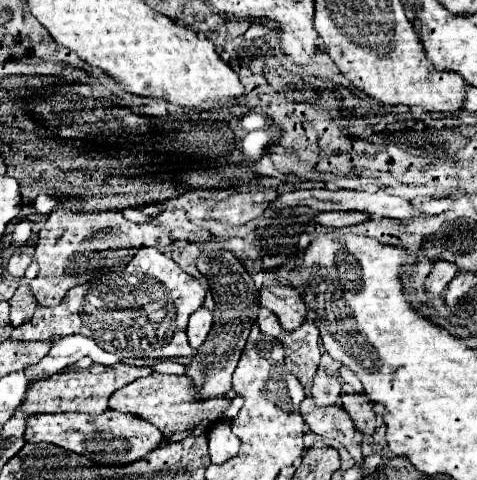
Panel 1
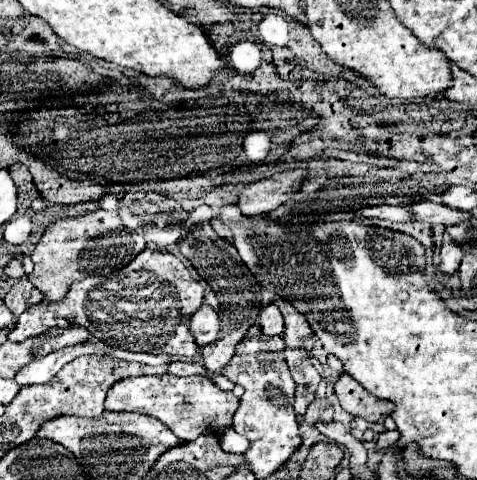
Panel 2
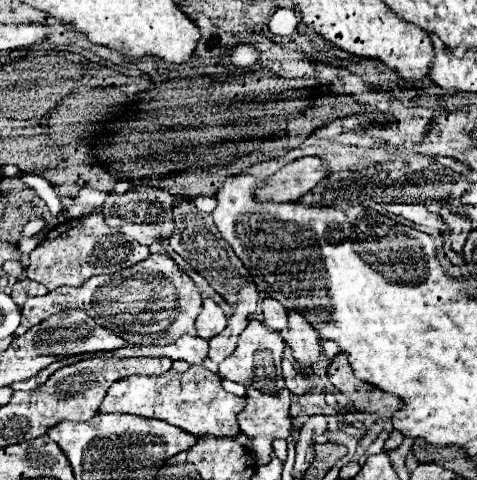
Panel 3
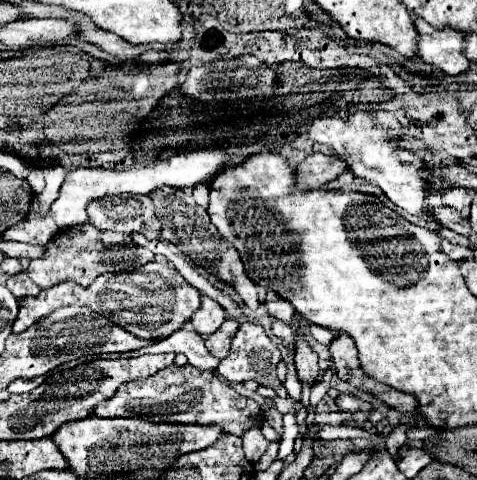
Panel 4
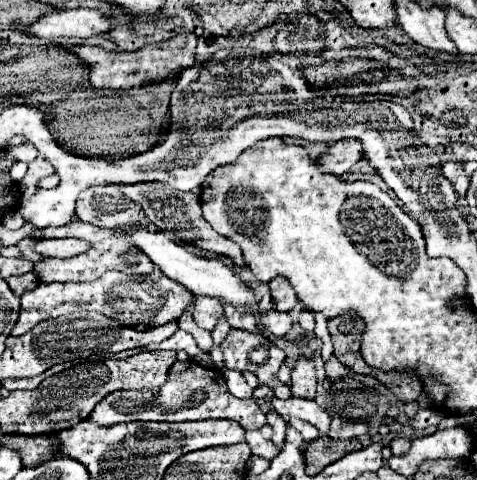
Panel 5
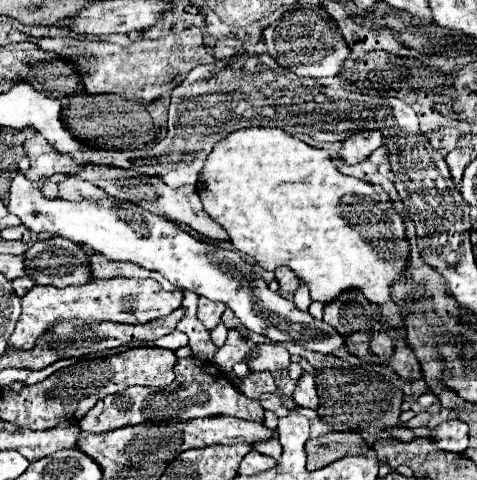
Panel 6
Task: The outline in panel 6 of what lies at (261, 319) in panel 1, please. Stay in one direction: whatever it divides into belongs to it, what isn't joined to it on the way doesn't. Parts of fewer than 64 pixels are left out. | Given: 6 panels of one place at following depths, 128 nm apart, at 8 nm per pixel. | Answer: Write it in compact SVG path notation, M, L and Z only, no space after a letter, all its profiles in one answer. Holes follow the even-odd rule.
M278 268L276 270L276 280L280 284L280 294L282 296L292 296L296 288L300 286L300 280L296 280L296 274L290 268Z

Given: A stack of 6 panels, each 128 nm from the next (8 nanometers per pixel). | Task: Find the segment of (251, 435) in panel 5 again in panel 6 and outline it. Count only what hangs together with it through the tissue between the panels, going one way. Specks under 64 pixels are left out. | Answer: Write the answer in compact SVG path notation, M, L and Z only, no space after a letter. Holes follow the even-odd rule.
M270 438L270 440L256 442L256 444L254 444L254 450L260 452L260 454L266 454L266 456L272 456L274 460L278 460L280 454L282 454L282 448L280 448L278 438Z

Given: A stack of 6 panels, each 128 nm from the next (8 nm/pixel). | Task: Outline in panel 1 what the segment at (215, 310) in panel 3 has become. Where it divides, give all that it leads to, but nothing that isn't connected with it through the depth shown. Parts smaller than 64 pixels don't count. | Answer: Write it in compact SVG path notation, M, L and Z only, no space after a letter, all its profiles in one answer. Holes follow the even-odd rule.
M202 306L202 308L198 308L198 310L190 316L190 322L188 322L186 334L188 334L190 346L192 346L192 348L198 348L198 346L204 342L204 338L208 336L210 328L212 328L212 312Z

